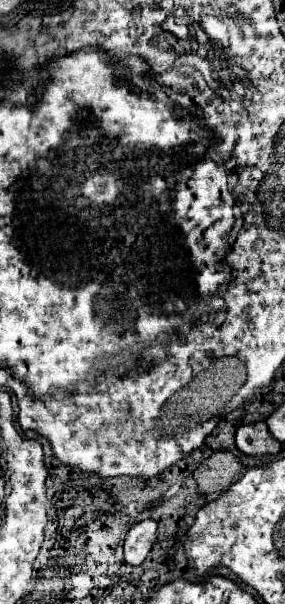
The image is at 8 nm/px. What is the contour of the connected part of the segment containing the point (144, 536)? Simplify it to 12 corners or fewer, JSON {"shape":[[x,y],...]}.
{"shape":[[153,519],[135,523],[125,537],[125,561],[139,565],[157,539]]}

